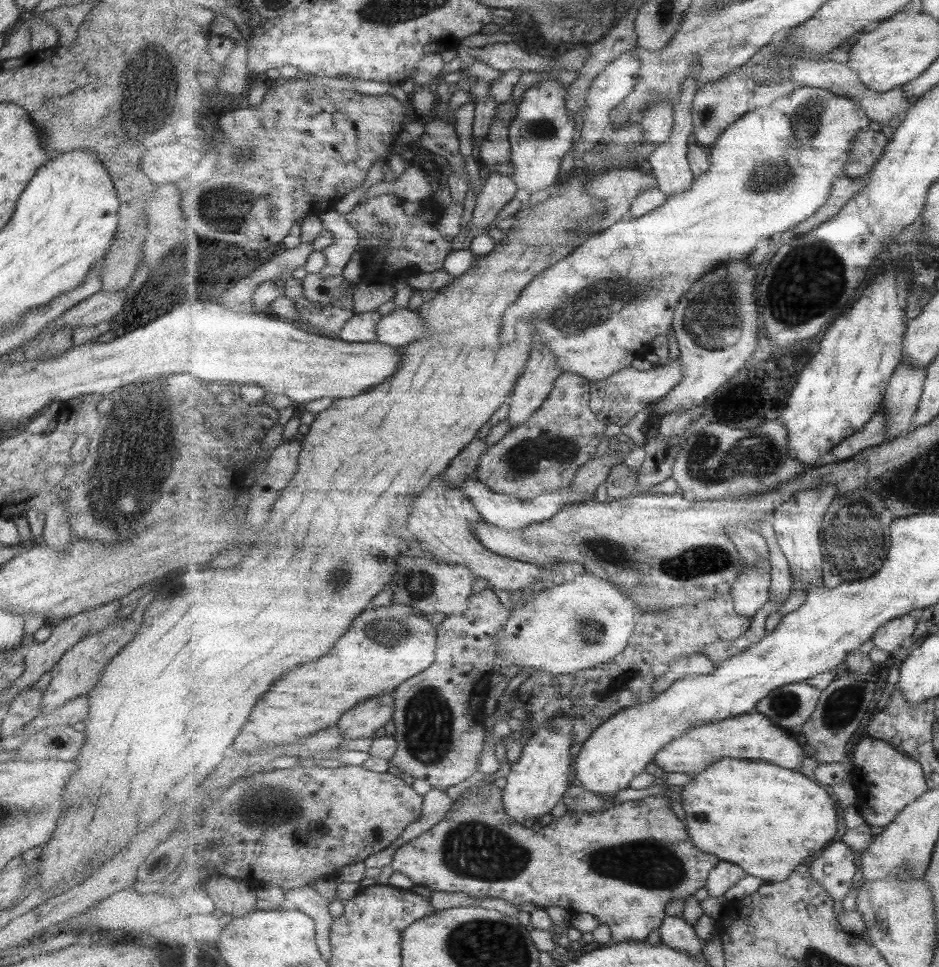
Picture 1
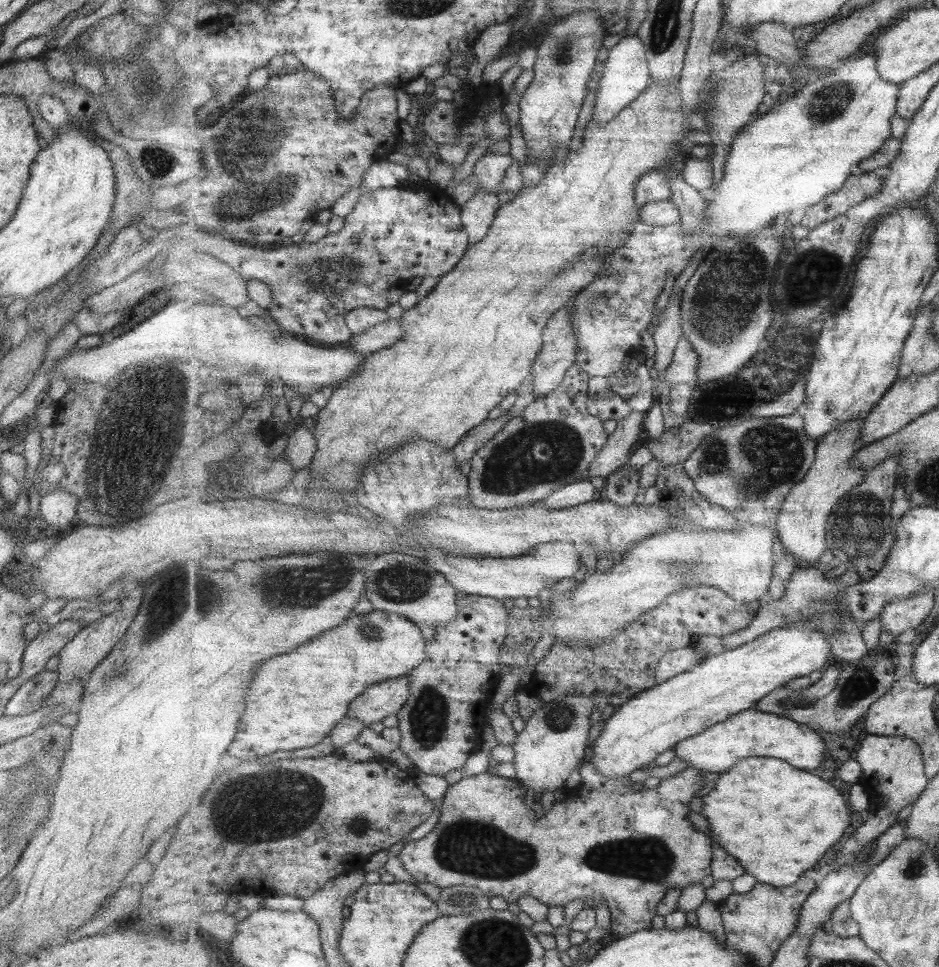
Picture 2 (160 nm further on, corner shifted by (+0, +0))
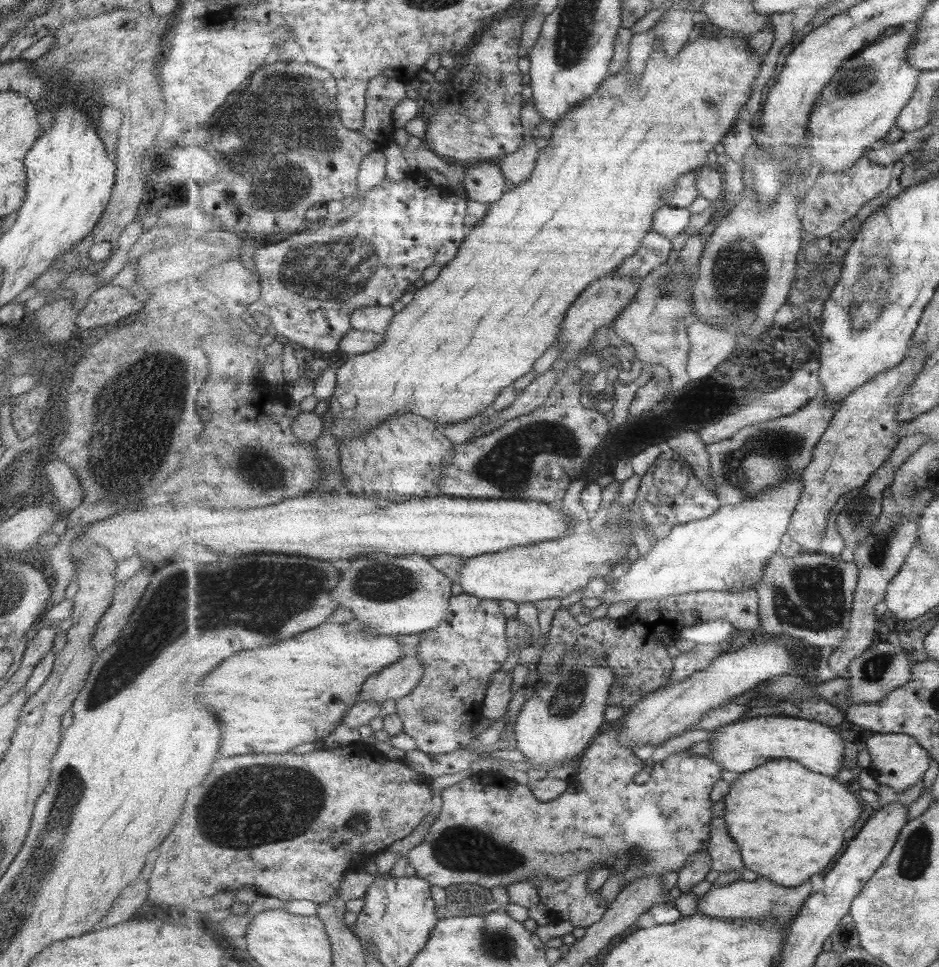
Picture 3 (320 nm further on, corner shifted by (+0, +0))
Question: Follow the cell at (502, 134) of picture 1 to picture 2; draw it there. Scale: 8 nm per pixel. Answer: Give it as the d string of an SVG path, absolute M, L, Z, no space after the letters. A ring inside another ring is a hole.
M489 153L476 161L472 174L479 188L496 190L496 188L501 188L507 169L513 163L513 158L508 154Z

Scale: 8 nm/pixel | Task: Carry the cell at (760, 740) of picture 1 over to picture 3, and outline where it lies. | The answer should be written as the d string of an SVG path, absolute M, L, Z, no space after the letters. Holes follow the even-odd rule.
M787 715L756 716L727 724L713 732L709 742L712 752L710 760L721 763L725 770L743 774L755 770L755 766L763 766L776 759L799 760L807 764L813 772L823 772L825 776L835 776L843 768L845 758L845 742L835 732L834 727L827 726L816 720L805 720Z

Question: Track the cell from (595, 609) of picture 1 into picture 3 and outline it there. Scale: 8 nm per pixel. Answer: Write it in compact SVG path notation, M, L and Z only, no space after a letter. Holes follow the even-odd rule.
M791 474L779 486L773 486L756 497L751 497L743 504L735 506L723 505L717 514L711 518L699 520L675 527L667 538L657 540L652 544L646 555L639 556L629 567L628 572L617 580L613 580L601 597L603 603L617 604L617 602L662 599L679 594L707 591L747 592L749 588L756 588L763 580L763 569L768 560L779 551L781 540L791 526L791 520L796 507L802 497L803 474Z

